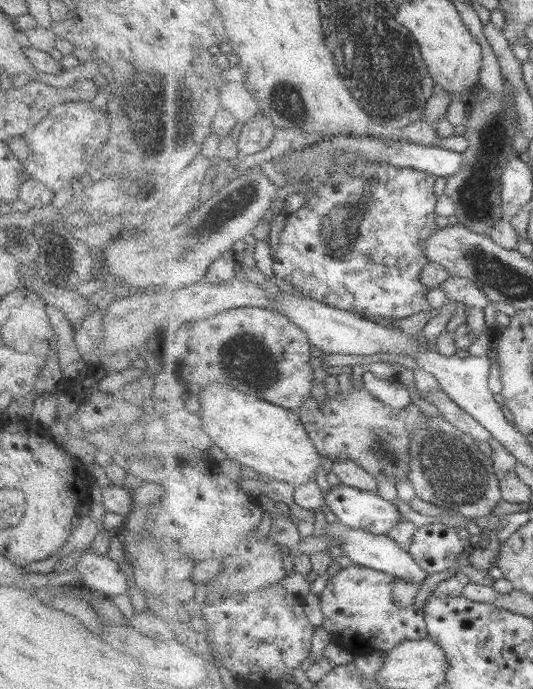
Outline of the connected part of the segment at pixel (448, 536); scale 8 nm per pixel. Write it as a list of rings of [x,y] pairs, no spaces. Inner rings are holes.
[[[447,524],[422,525],[413,538],[408,551],[427,574],[453,569],[457,566],[457,556],[465,550],[465,543],[457,535],[457,530]]]

